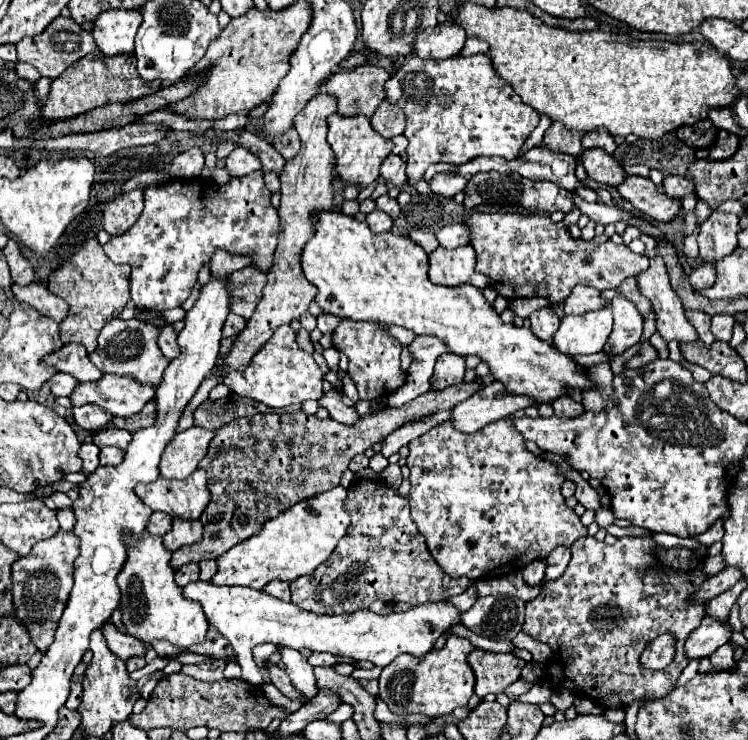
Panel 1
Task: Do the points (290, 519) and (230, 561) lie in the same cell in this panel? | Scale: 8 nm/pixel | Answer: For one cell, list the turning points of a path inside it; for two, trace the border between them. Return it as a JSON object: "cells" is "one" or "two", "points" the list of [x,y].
{"cells":"one","points":[[241,554]]}

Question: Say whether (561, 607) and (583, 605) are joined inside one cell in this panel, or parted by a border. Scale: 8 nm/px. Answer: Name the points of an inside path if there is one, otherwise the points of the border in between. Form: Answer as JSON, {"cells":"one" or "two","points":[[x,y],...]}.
{"cells":"one","points":[[573,612]]}

